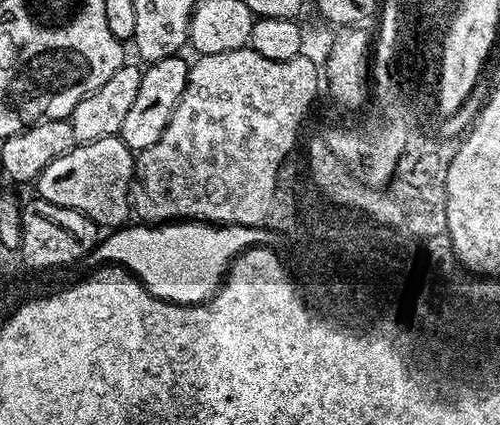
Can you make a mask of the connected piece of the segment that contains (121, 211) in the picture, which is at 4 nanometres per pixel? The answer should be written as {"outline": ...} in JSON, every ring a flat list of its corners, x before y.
{"outline":[[110,136,109,138,97,138,97,142,88,144,76,144,61,158,53,158,45,170,41,170,37,181,38,199,45,202,53,202,53,206,65,206,69,210,77,210,85,214,93,223,99,225,103,230,115,230,128,223,127,215,132,215,131,207,131,185,135,178,135,157,129,146,120,136]]}

